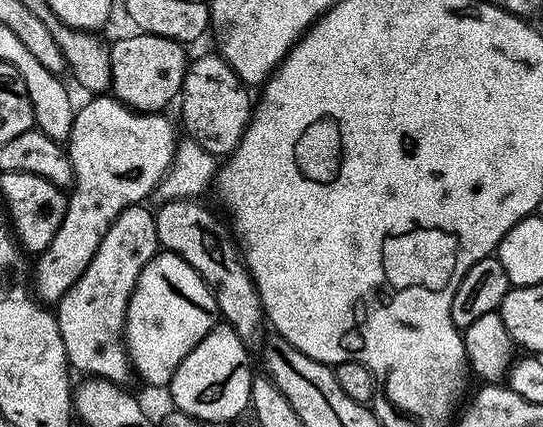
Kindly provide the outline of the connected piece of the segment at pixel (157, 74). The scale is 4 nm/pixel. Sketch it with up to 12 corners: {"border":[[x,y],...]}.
{"border":[[133,33],[109,44],[110,91],[162,113],[182,94],[187,48]]}

